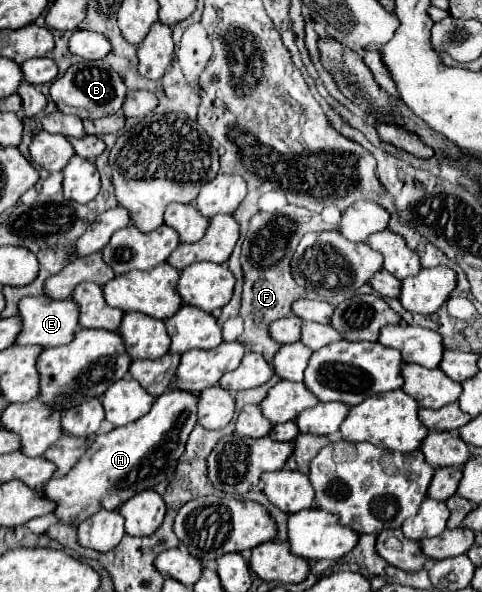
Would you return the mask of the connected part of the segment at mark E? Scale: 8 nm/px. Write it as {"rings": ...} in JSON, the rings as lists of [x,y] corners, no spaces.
{"rings":[[[42,294],[42,296],[32,296],[32,298],[22,298],[18,308],[22,316],[22,332],[16,344],[38,344],[44,348],[52,348],[52,346],[62,346],[62,344],[72,342],[72,336],[76,334],[78,318],[80,318],[80,308],[72,298],[48,300],[48,296]]]}

